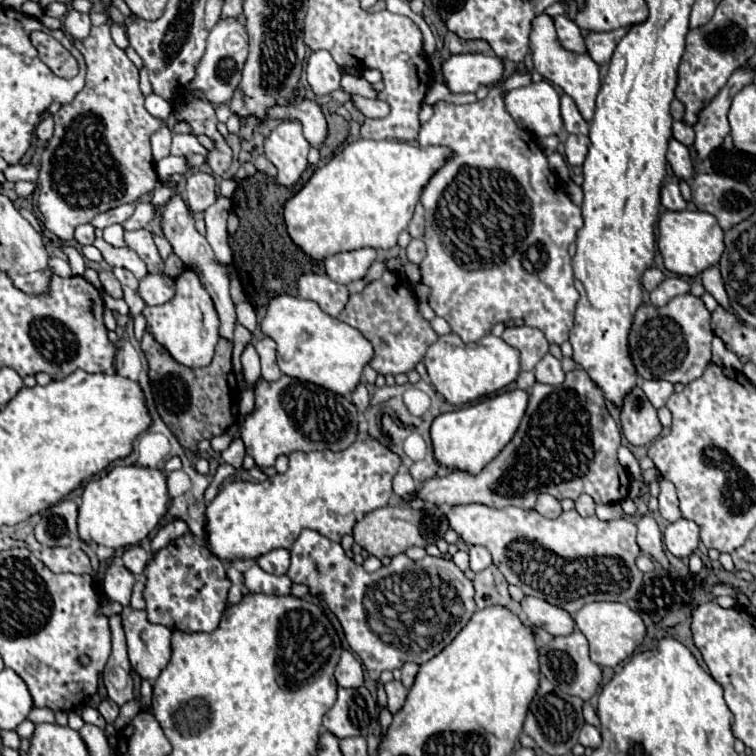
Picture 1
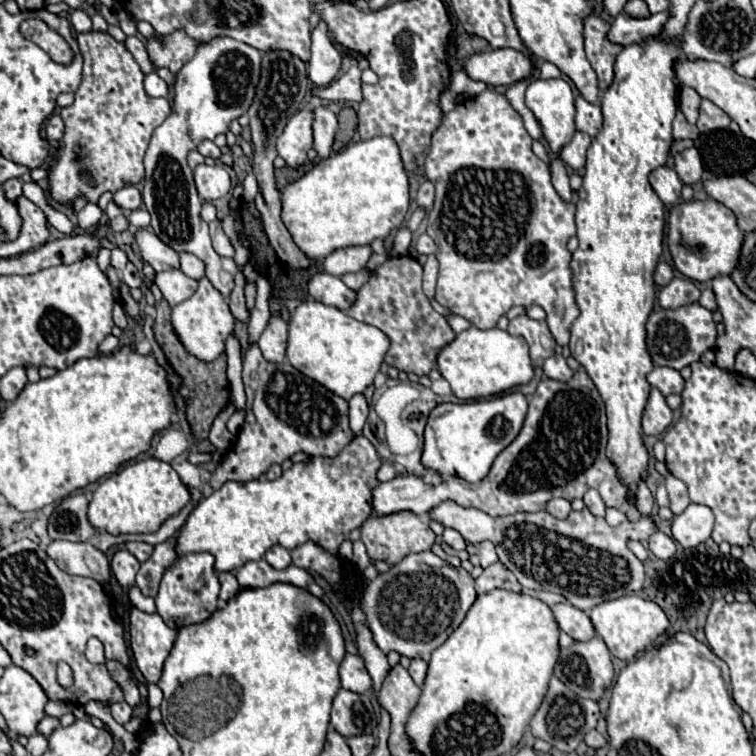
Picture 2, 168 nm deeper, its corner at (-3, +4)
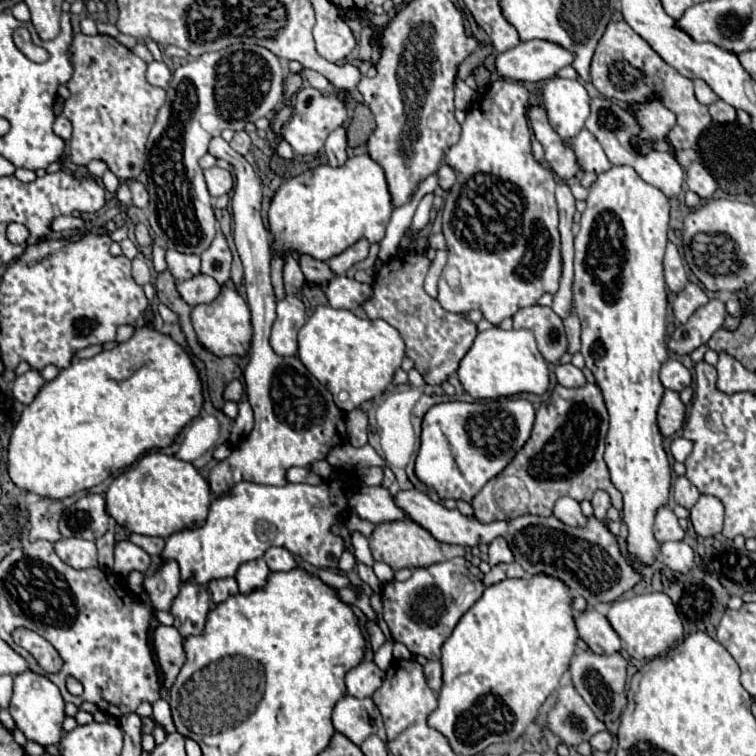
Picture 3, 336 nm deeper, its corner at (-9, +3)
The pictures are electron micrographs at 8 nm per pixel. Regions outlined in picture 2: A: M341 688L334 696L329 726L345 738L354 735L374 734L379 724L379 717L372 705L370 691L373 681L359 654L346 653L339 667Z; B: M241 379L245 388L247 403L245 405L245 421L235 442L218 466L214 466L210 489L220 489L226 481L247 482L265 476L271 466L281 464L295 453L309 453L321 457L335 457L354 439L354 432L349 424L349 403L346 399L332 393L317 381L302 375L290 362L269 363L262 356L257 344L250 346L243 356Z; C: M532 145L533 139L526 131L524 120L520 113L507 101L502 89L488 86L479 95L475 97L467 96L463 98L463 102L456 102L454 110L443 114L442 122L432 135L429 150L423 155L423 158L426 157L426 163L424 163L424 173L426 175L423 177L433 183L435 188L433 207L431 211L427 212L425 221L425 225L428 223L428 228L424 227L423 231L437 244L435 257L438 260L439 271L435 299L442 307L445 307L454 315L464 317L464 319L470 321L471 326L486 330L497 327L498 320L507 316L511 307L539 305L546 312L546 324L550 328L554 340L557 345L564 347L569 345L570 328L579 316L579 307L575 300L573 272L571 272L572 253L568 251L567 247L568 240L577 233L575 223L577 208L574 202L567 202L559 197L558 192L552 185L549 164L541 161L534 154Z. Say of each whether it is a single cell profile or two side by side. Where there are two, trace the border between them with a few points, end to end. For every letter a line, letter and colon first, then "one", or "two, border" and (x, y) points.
A: two, border (341, 688), (347, 688), (353, 692), (369, 693)
B: one
C: one

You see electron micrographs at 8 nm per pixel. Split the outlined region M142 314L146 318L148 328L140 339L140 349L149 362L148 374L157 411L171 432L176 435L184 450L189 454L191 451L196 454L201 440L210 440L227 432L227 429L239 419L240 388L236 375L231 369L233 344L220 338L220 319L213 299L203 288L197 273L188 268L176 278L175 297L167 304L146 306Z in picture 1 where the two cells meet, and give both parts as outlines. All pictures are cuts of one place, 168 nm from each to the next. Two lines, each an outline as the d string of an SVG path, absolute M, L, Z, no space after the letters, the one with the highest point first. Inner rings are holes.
M185 269L176 278L175 297L167 304L143 308L150 333L161 343L177 362L192 368L205 367L214 358L215 347L220 340L220 319L213 299L203 288L195 271Z
M148 328L140 343L140 349L149 362L148 374L157 411L187 453L191 454L192 451L196 454L201 440L213 439L236 424L240 415L238 411L240 388L236 375L231 369L232 342L220 338L211 364L200 368L187 367L177 362L171 353L157 342Z

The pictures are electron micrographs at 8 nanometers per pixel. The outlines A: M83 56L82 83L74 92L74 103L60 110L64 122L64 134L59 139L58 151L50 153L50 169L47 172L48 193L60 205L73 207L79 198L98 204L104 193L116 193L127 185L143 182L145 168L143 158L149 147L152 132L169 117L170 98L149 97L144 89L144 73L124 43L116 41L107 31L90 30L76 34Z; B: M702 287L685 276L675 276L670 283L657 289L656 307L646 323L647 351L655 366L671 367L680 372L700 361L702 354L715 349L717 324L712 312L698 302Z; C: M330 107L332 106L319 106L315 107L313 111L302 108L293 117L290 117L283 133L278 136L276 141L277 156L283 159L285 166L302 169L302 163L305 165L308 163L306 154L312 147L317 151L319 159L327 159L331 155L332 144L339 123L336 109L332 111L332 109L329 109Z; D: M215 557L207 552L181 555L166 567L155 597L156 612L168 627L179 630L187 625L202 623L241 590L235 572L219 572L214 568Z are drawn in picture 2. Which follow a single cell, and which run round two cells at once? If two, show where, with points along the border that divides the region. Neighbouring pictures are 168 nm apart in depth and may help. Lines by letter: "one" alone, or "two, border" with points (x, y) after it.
A: one
B: two, border (696, 302), (690, 302), (676, 308), (656, 307)
C: two, border (313, 111), (311, 125), (313, 146)
D: two, border (219, 572), (217, 577), (220, 586), (218, 593), (220, 603)

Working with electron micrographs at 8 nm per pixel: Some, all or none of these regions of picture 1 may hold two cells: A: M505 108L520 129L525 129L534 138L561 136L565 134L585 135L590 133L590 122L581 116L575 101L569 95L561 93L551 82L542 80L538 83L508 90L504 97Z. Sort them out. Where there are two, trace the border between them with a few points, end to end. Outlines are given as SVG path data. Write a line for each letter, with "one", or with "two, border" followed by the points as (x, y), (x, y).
A: two, border (561, 93), (559, 95), (559, 109), (564, 132)

